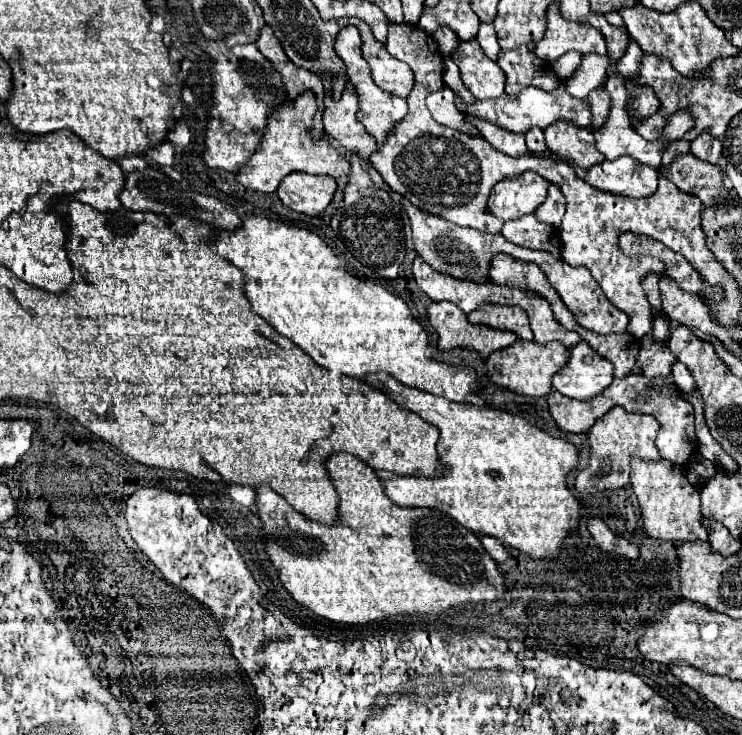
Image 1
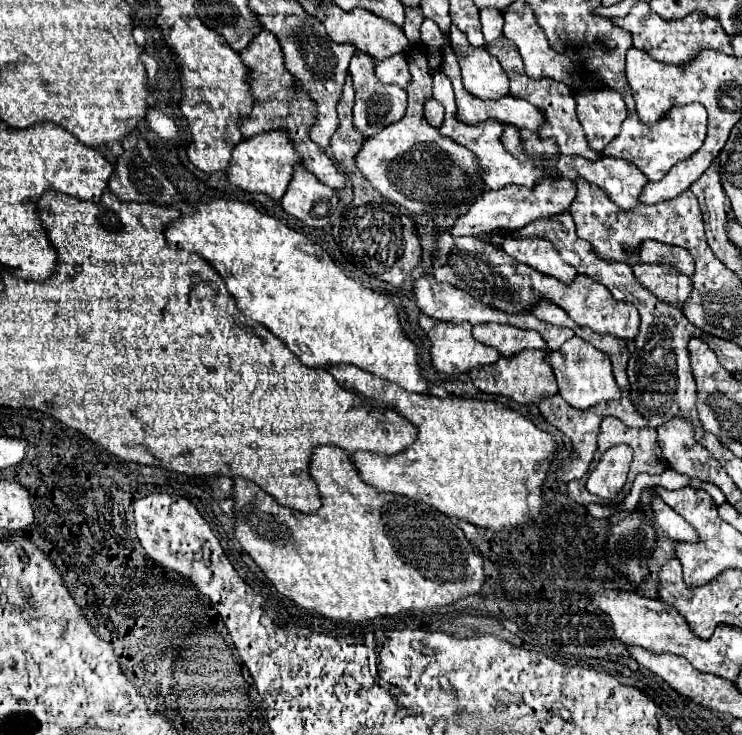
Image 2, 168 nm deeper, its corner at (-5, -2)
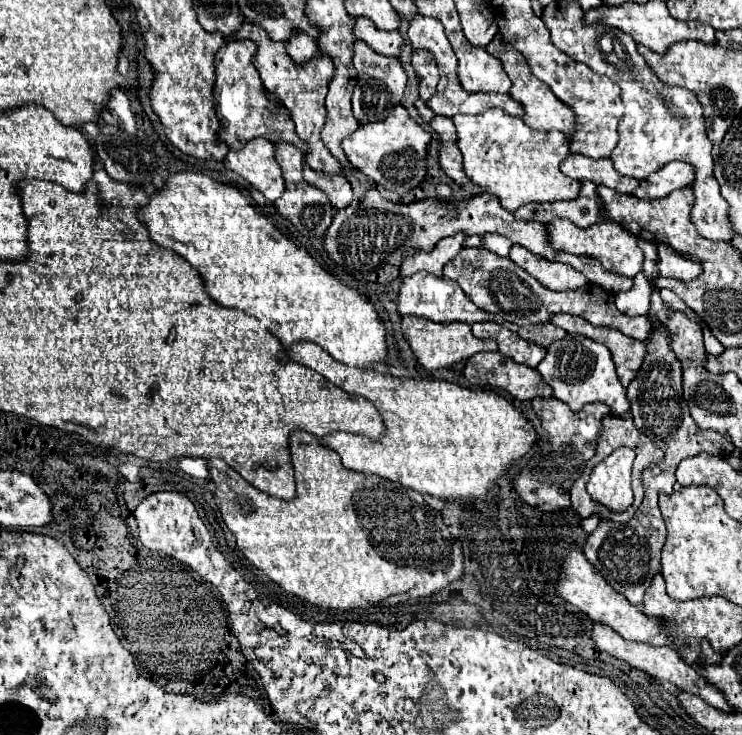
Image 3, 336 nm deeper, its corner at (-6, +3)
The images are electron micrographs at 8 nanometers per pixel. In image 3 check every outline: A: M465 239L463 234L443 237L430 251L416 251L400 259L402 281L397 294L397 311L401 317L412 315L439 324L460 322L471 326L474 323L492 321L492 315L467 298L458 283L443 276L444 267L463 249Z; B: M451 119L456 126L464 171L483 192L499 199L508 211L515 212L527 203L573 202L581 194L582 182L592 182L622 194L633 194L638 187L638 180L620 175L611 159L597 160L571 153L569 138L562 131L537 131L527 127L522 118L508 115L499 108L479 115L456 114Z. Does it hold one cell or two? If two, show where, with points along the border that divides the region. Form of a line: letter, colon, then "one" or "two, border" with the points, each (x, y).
A: two, border (442, 276), (419, 271), (402, 278)
B: two, border (570, 152), (561, 161), (558, 168), (567, 177), (581, 182)

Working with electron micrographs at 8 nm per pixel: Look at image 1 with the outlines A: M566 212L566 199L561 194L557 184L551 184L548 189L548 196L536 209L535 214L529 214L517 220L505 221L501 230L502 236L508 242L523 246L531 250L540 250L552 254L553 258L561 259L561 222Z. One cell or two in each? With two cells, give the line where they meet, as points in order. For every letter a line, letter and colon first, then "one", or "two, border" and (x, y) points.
A: two, border (533, 215), (540, 221), (553, 225), (559, 230)

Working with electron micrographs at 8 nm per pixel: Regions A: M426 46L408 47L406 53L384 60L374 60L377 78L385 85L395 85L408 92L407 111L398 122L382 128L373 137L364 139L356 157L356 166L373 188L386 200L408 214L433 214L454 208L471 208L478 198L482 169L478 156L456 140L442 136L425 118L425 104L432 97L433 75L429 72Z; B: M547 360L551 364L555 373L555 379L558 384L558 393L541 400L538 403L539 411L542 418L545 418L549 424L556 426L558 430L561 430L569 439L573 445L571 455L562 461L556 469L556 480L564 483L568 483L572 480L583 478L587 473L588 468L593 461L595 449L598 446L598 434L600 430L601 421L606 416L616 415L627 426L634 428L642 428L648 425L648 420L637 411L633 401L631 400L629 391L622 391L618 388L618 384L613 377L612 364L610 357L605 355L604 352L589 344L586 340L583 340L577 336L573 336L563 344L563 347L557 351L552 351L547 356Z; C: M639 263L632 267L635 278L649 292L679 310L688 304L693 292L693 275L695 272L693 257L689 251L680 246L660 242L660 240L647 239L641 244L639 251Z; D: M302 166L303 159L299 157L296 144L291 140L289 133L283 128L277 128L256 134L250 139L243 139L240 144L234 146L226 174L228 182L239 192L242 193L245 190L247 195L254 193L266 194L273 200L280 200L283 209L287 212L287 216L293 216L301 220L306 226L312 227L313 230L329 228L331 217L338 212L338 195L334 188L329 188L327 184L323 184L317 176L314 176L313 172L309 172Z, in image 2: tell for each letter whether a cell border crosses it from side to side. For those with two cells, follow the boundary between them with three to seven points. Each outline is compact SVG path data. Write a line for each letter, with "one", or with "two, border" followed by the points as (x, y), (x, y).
A: two, border (404, 53), (403, 55), (407, 61), (411, 76), (409, 87), (406, 89)
B: two, border (622, 391), (618, 399), (602, 401), (585, 409), (572, 407), (558, 392)
C: two, border (639, 261), (674, 267), (691, 279)
D: two, border (301, 167), (297, 166), (294, 169), (284, 194), (280, 199)

